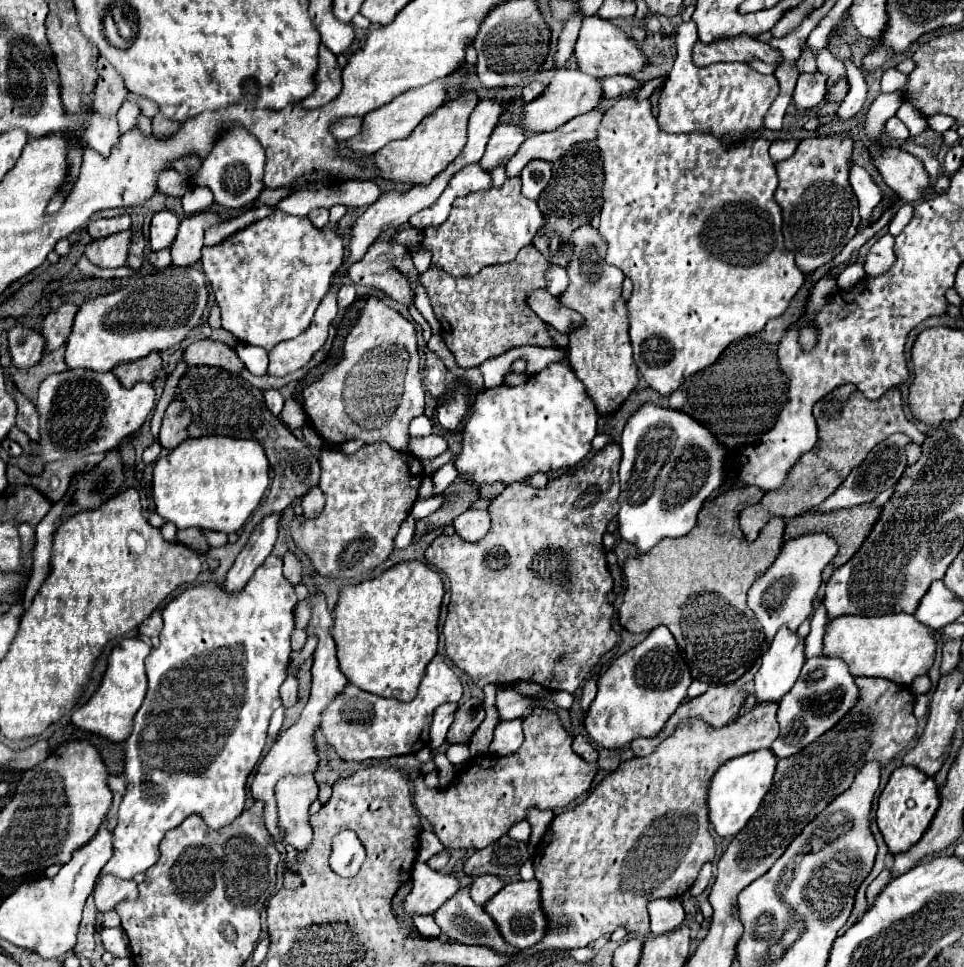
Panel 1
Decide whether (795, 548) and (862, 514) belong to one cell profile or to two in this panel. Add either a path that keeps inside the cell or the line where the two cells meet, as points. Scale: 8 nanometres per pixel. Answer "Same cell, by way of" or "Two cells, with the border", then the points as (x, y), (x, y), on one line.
Two cells, with the border (784, 542), (807, 533), (825, 532), (827, 535), (836, 538), (839, 544), (839, 552), (830, 562), (830, 565), (825, 567), (822, 574), (823, 582)

